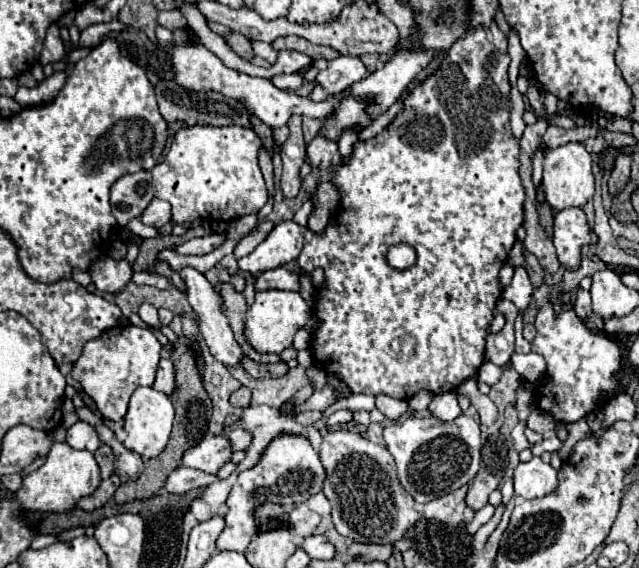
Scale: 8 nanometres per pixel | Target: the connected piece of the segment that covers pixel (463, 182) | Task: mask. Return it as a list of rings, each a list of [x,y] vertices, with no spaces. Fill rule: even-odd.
[[[493,22],[489,28],[479,26],[469,30],[465,38],[457,40],[449,48],[445,60],[429,78],[421,82],[421,86],[415,86],[413,90],[401,96],[403,112],[397,114],[395,120],[383,132],[379,132],[375,138],[367,142],[359,140],[353,144],[353,152],[349,160],[343,162],[331,178],[333,186],[341,196],[339,208],[333,214],[333,220],[325,226],[321,234],[315,234],[309,228],[305,230],[305,244],[295,264],[303,274],[313,272],[313,268],[323,268],[323,274],[325,274],[325,284],[315,290],[315,302],[313,302],[313,316],[317,318],[317,328],[313,328],[313,334],[309,340],[313,366],[343,380],[353,394],[371,394],[371,396],[385,394],[391,398],[409,400],[409,396],[417,394],[419,390],[427,390],[431,394],[453,392],[459,384],[475,376],[479,366],[485,360],[485,336],[493,320],[493,308],[503,294],[503,288],[499,282],[499,270],[507,262],[507,254],[517,240],[515,232],[523,222],[523,200],[525,200],[525,190],[519,176],[519,166],[521,166],[519,140],[511,134],[511,128],[509,128],[511,100],[509,100],[507,68],[509,68],[507,38],[499,30],[499,26]],[[401,242],[415,248],[417,262],[411,268],[395,270],[387,264],[387,250]]]

